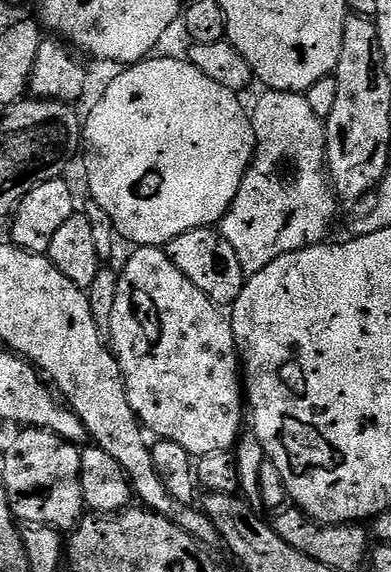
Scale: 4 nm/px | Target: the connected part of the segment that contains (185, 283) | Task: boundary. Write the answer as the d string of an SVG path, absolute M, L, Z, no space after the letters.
M137 246L132 249L129 261L125 265L120 265L117 277L117 293L115 294L115 310L111 313L111 322L107 329L107 340L111 345L111 351L116 356L121 367L121 376L125 379L125 397L131 406L131 410L137 415L138 420L150 433L154 432L154 437L162 440L170 440L183 446L190 456L200 458L207 454L216 454L218 450L236 449L238 440L243 435L241 423L247 420L247 404L243 399L243 368L239 363L239 349L237 339L233 333L233 321L228 315L225 316L220 307L214 304L175 262L171 262L168 251L161 246Z

